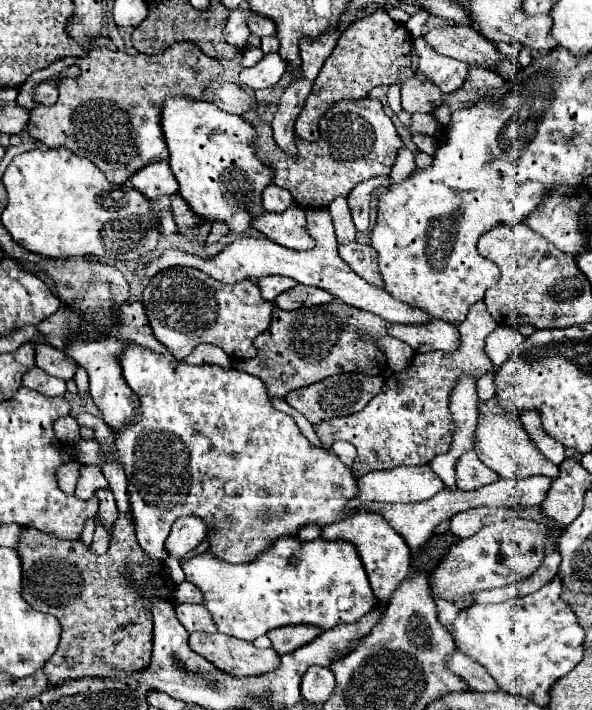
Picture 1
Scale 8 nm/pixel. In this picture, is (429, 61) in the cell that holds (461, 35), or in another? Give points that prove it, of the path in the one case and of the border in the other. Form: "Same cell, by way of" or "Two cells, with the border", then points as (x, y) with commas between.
Two cells, with the border (424, 37), (426, 44), (434, 52), (465, 62), (471, 67)

